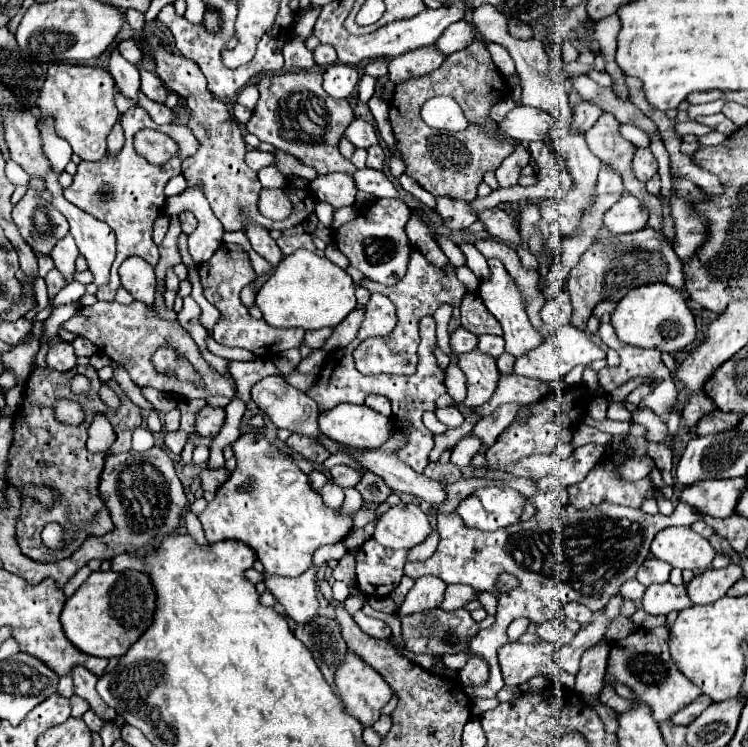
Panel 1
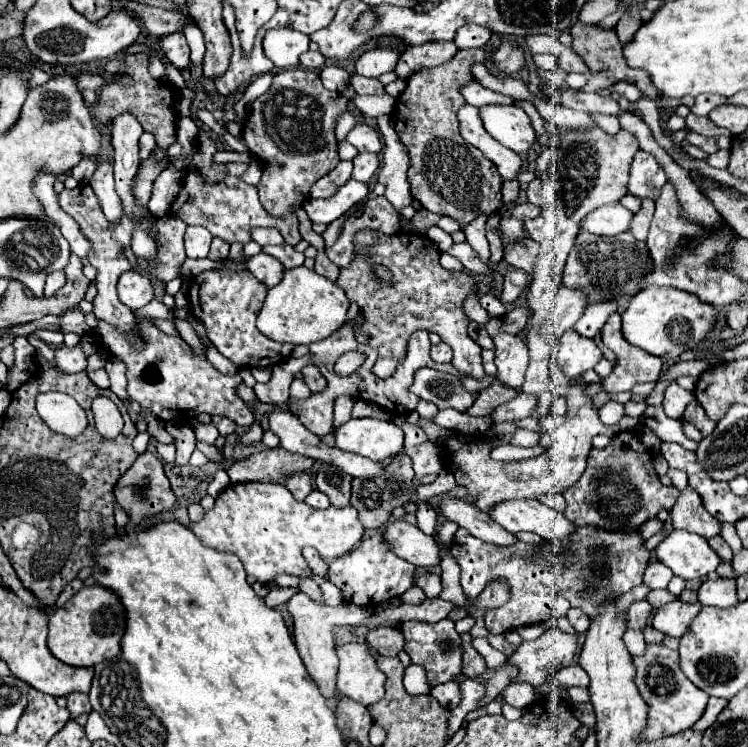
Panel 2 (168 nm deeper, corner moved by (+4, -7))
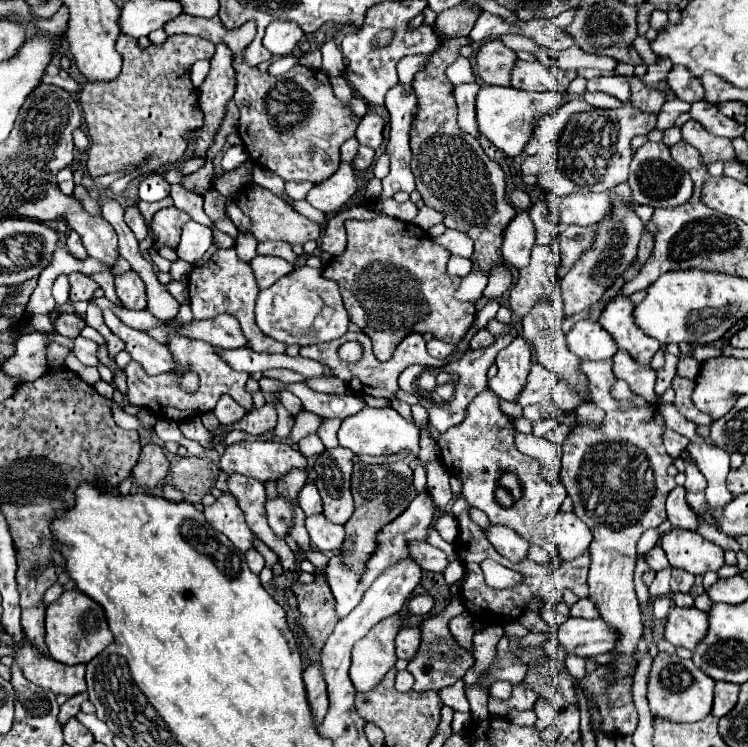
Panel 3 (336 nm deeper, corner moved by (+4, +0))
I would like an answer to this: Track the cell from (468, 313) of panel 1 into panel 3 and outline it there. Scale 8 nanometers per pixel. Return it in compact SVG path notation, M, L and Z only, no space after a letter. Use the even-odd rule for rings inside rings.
M482 328L482 330L478 330L478 332L472 336L472 340L470 340L470 348L472 348L472 350L486 348L486 346L490 346L492 342L494 342L494 336L492 336L486 328Z

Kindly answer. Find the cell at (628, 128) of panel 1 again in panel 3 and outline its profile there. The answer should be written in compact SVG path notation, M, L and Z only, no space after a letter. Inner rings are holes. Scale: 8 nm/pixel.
M594 92L594 94L584 94L584 100L588 102L588 104L592 104L592 106L596 106L596 108L604 108L604 110L616 110L616 108L620 108L620 100L616 100L614 96L610 96L610 94L602 94L602 92Z

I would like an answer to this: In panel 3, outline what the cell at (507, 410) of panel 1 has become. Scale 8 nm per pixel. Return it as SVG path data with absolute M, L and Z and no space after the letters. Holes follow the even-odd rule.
M534 364L528 374L528 382L526 382L524 390L520 392L520 398L516 398L516 404L528 406L528 404L542 402L544 398L552 396L552 388L556 384L558 384L556 374L546 370L542 364Z

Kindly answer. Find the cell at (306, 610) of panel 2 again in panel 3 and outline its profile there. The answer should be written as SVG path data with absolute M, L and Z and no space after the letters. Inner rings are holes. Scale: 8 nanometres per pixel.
M310 662L304 668L304 684L308 692L308 702L312 706L312 714L316 718L316 724L320 724L328 712L328 692L324 674L320 670L320 662Z

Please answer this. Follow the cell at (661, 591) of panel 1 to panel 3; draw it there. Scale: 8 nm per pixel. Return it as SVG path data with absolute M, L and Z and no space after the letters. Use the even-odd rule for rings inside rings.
M672 606L664 626L664 638L674 646L684 646L688 650L694 650L696 644L704 638L706 630L708 630L706 612L694 606L692 608Z

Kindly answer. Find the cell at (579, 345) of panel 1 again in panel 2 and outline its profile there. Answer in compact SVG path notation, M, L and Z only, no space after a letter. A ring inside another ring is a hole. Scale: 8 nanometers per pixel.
M574 329L562 335L560 341L560 365L564 373L570 377L580 377L584 371L594 369L594 365L602 359L600 347L594 339L580 337Z

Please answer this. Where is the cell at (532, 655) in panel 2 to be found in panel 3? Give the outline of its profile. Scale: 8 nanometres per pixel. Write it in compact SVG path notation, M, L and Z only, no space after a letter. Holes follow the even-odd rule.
M570 616L554 630L554 638L564 646L566 654L586 658L612 650L616 634L600 618L580 620Z

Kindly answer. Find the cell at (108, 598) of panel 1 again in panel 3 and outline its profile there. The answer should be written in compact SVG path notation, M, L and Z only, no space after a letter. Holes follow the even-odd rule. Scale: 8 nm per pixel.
M66 590L56 602L48 604L46 610L46 646L54 660L62 664L88 664L98 656L106 646L114 642L112 632L108 630L104 608L88 598L80 590Z

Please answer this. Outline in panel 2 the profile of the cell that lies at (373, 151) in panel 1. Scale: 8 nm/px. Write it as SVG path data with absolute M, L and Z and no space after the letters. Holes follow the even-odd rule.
M358 153L354 157L354 173L352 177L356 181L362 181L362 183L368 183L370 177L376 173L380 161L378 161L378 155L372 155L372 153Z

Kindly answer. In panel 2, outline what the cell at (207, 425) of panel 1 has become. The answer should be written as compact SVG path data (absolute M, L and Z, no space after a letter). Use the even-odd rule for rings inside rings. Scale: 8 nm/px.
M212 417L212 425L220 431L220 435L230 435L236 431L236 423L228 417Z

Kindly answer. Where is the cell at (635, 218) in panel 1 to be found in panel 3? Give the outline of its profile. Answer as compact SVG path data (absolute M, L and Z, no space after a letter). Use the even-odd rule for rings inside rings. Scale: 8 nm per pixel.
M608 192L600 194L572 194L566 198L548 196L550 210L564 224L598 226L612 212L612 198Z

